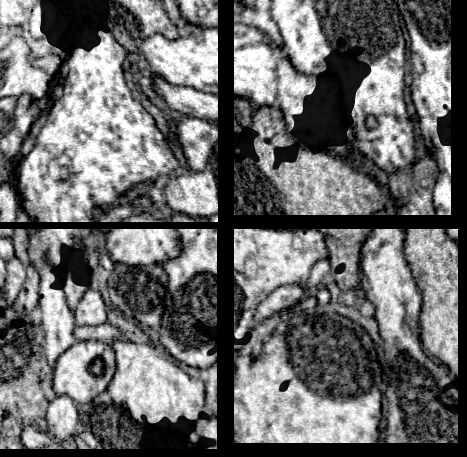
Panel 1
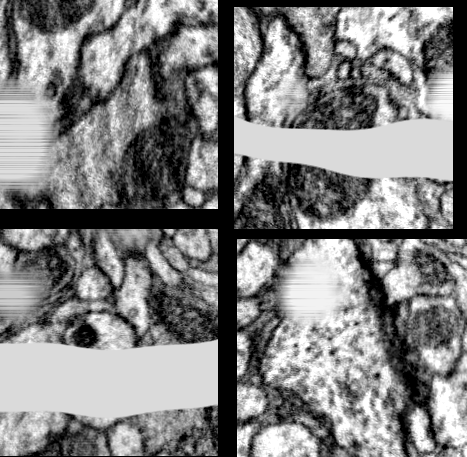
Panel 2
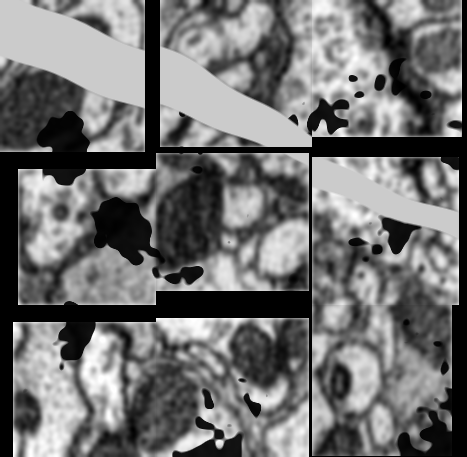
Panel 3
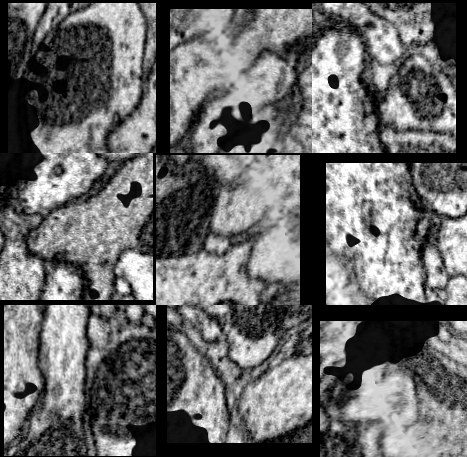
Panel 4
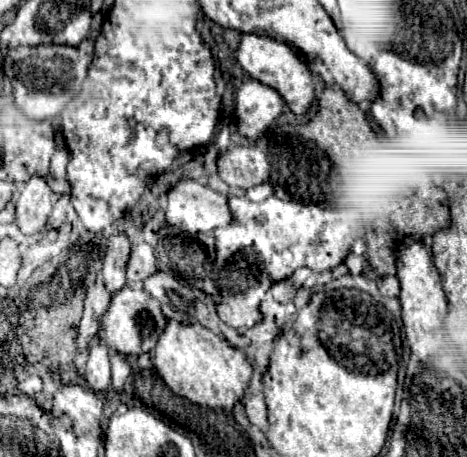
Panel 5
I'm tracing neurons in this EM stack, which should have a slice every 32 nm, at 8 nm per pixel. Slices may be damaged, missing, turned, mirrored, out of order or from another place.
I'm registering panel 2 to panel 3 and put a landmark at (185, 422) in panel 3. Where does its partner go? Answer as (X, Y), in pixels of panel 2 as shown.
(357, 193)

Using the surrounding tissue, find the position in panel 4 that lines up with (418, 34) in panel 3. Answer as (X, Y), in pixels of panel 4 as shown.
(403, 141)

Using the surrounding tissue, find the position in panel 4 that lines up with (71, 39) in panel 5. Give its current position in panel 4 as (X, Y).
(403, 120)

